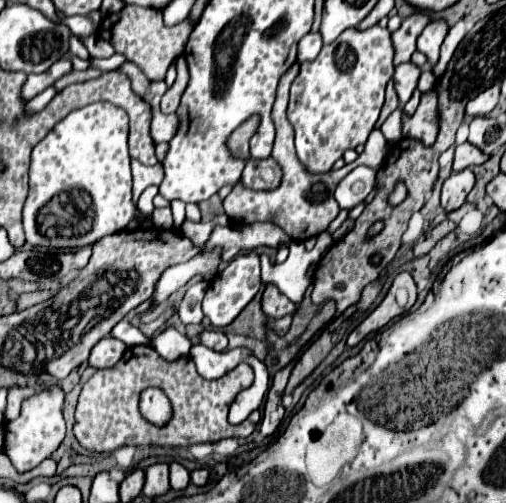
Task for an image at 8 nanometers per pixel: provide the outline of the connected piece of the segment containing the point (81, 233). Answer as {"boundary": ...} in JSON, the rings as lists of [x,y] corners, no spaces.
{"boundary":[[[91,103],[69,113],[33,149],[23,231],[29,245],[71,249],[119,233],[135,217],[127,151],[129,117],[109,103]]]}

